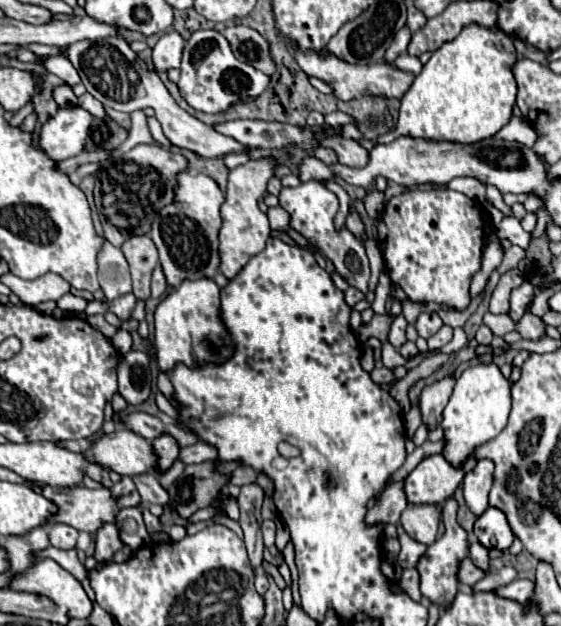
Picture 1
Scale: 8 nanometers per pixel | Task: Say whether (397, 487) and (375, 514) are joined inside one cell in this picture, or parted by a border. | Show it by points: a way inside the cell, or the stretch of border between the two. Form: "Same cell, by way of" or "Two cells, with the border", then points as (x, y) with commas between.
Same cell, by way of (387, 503)

